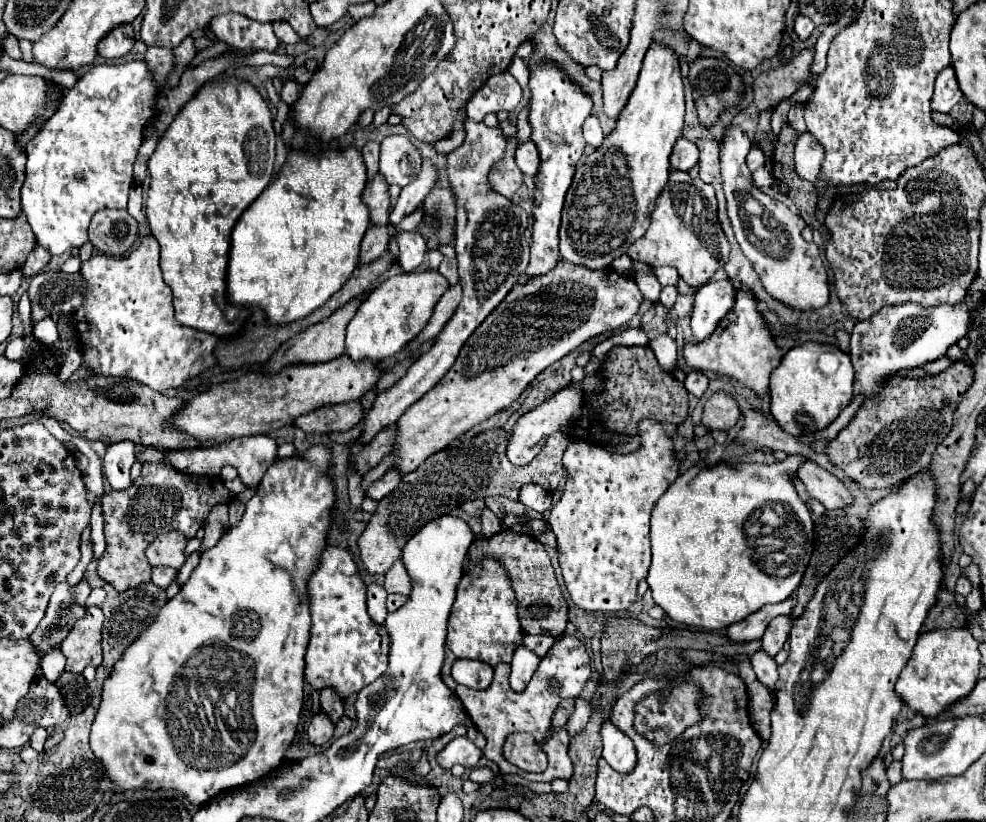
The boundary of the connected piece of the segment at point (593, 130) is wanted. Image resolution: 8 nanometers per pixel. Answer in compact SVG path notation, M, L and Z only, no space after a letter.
M589 116L587 120L585 120L585 140L589 142L589 144L593 144L595 148L599 148L601 144L603 144L603 132L601 132L601 126L599 126L599 122L597 122L597 118L593 118L593 116Z

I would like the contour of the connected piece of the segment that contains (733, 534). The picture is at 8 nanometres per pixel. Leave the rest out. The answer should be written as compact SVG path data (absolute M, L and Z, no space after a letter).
M805 454L789 456L789 470L781 470L785 460L771 466L743 462L693 466L667 488L651 512L653 562L647 582L653 600L671 620L719 630L745 620L765 604L783 602L797 590L805 566L809 564L809 554L813 552L811 514L791 482L791 474L797 472L805 460L809 460Z

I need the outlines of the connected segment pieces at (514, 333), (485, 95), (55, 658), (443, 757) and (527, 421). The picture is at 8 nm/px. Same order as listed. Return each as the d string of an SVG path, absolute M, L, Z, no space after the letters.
M561 260L555 270L533 282L517 284L461 348L453 368L395 422L395 470L405 476L425 458L447 448L457 436L489 416L507 410L527 384L549 364L561 360L589 338L619 330L629 322L643 296L637 284L615 270L585 270Z
M509 72L493 74L469 100L467 116L475 122L481 122L485 114L507 110L511 112L521 100L521 86Z
M59 646L49 648L49 652L45 654L45 658L41 660L41 672L49 682L55 682L57 676L65 670L65 656L61 654Z
M467 736L453 738L453 740L437 754L437 764L439 764L441 768L445 768L445 770L453 768L455 764L461 764L461 766L473 770L479 760L481 760L481 750L479 750Z
M571 384L563 390L557 392L557 398L545 400L543 404L539 404L537 408L529 410L527 414L523 414L517 424L511 430L509 436L509 444L507 444L507 458L511 464L515 466L525 466L529 464L541 450L541 446L545 444L545 440L549 438L549 434L553 432L563 432L561 430L561 422L569 422L569 418L577 418L577 414L581 414L581 394L583 394L583 386Z

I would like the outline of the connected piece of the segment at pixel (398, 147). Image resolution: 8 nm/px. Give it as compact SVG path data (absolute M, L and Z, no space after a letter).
M387 136L381 142L379 172L389 184L407 186L421 170L421 154L407 136Z

